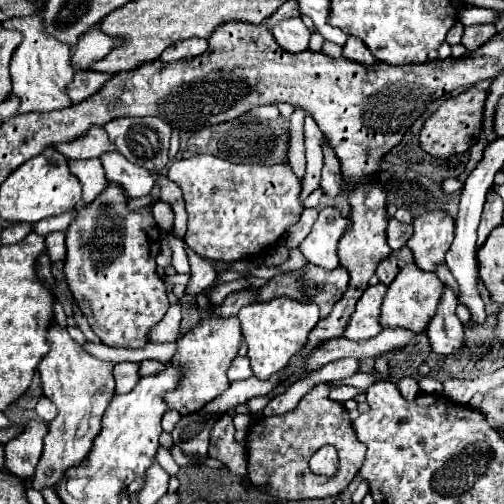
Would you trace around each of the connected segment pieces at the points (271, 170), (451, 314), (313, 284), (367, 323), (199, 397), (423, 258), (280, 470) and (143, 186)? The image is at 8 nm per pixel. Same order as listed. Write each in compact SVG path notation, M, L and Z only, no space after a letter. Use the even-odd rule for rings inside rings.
M200 154L188 160L174 160L168 166L168 178L176 182L182 190L186 212L188 212L188 232L184 242L202 258L234 262L242 258L252 258L268 248L274 248L282 236L300 220L304 210L300 202L302 184L290 170L290 166L260 166L260 164L232 164L228 160Z
M444 286L444 292L440 296L440 302L436 306L436 314L432 316L426 336L430 340L432 352L440 356L450 356L456 350L462 348L462 322L456 316L456 294L450 286Z
M306 262L306 266L300 268L300 270L284 272L280 276L270 278L264 286L258 288L256 302L270 302L274 298L288 296L290 300L296 300L296 302L302 302L302 304L310 304L310 302L318 304L322 316L326 316L326 314L330 314L330 310L334 308L334 304L342 298L342 294L346 292L346 288L348 288L348 270L346 268L338 266L334 270L324 270L320 266L314 266L314 264Z
M380 282L376 286L368 286L362 298L356 302L356 312L350 318L346 328L346 338L350 340L368 340L382 332L380 324L380 306L386 294L386 286Z
M208 316L208 318L200 320L198 326L192 328L188 334L184 334L178 340L178 352L172 358L172 362L186 366L188 374L182 380L182 384L176 388L176 392L166 394L168 408L186 416L186 414L198 412L210 400L214 400L224 390L228 390L230 382L226 378L226 372L238 354L240 340L242 340L242 332L240 332L240 324L238 324L236 316L230 316L230 318Z
M436 208L430 212L424 212L412 220L412 238L408 240L408 248L414 252L414 262L422 270L434 270L438 264L444 264L444 254L450 248L450 240L454 240L454 220L448 212Z
M328 382L316 384L306 396L302 396L294 412L282 416L260 416L248 426L248 480L254 486L258 486L258 482L264 482L268 484L270 496L288 502L338 496L342 488L346 488L354 480L362 466L366 446L354 436L348 410L340 402L330 400L330 390L332 388ZM326 444L332 444L338 452L338 472L334 476L318 476L308 468L310 456Z
M116 150L104 152L100 156L100 162L106 170L106 178L110 182L120 184L122 190L126 192L126 196L130 196L130 198L140 198L140 196L150 194L152 186L156 184L146 168L140 168L140 166L132 164L130 160L126 160Z

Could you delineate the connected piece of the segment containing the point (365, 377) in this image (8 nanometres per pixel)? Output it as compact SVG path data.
M358 372L358 374L350 376L350 378L340 380L340 382L332 382L332 386L338 386L338 384L348 384L348 386L356 386L356 388L360 388L360 390L366 390L366 388L368 388L374 380L376 380L376 376L366 374L366 372Z

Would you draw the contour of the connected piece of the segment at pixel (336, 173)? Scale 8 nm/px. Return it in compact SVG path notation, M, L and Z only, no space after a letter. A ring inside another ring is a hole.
M322 144L322 152L324 152L324 168L322 168L322 180L320 186L326 194L330 194L332 198L338 194L340 190L340 182L342 182L342 172L340 172L340 162L334 154L334 150L330 148L330 144Z

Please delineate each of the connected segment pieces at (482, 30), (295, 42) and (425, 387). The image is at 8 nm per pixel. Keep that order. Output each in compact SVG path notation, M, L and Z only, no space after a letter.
M478 24L478 26L466 26L464 28L464 36L462 36L462 44L466 46L468 52L472 52L474 48L482 46L486 40L490 40L496 34L496 26L494 24Z
M288 18L288 20L280 20L274 30L272 30L276 42L286 48L288 52L302 52L308 48L308 38L310 38L310 30L304 26L304 22L300 18Z
M424 376L418 380L418 386L422 392L442 392L442 382L430 376Z

